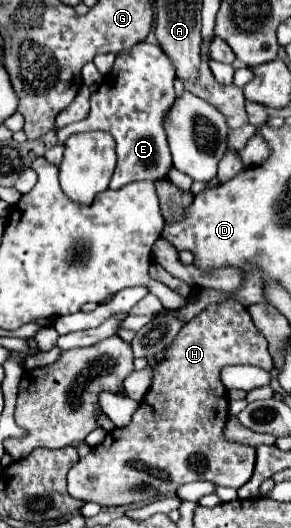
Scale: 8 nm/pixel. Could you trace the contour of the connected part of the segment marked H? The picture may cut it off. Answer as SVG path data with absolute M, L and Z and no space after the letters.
M220 302L216 306L208 306L208 310L202 310L196 318L184 324L184 328L170 344L168 354L162 360L152 358L150 364L154 366L152 386L144 396L140 408L136 410L132 422L124 428L114 428L112 432L108 432L106 440L94 446L90 454L86 458L80 458L80 462L68 472L68 492L74 498L84 502L98 502L102 506L120 506L120 504L132 504L140 500L150 500L160 494L166 496L176 492L176 496L180 496L182 500L198 502L204 494L214 492L212 482L220 486L240 488L250 480L254 470L256 450L252 446L230 444L222 438L222 426L228 416L228 392L220 384L220 366L254 364L254 366L268 366L268 370L274 368L272 356L268 352L268 342L254 326L248 310L238 302Z

